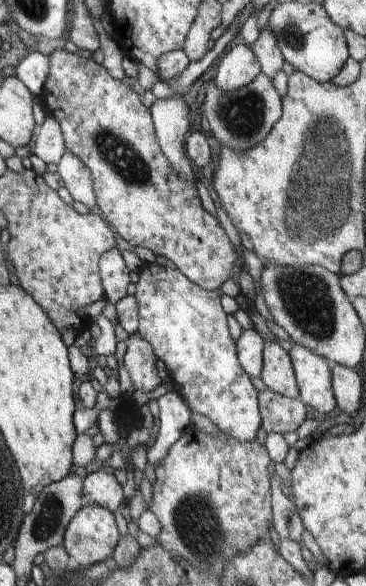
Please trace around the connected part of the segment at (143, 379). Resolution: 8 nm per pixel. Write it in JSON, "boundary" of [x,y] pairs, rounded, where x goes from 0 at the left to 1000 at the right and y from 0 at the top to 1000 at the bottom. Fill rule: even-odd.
{"boundary":[[[380,565],[352,572],[339,623],[372,666],[413,671],[443,655],[429,633],[429,614],[413,589],[380,572]]]}

